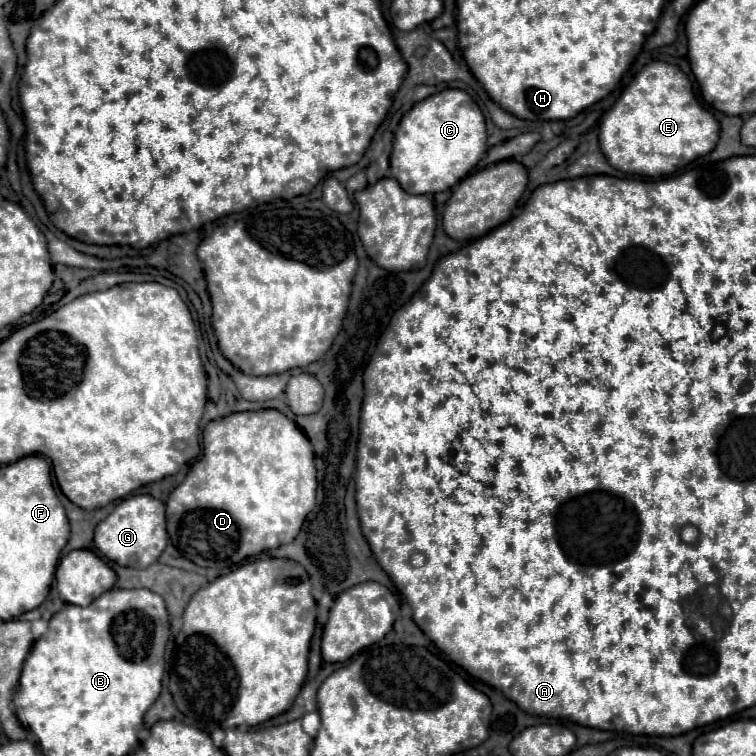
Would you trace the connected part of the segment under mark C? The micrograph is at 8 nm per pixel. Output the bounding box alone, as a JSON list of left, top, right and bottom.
[390,88,486,194]

